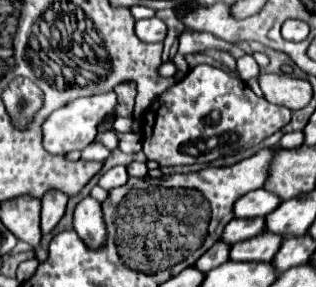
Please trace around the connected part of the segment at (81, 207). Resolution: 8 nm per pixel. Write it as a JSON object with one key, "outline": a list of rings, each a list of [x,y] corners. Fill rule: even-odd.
{"outline":[[[88,196],[76,204],[74,230],[92,248],[96,248],[104,242],[106,226],[102,220],[102,208],[100,208],[100,202],[94,202],[92,196]]]}

